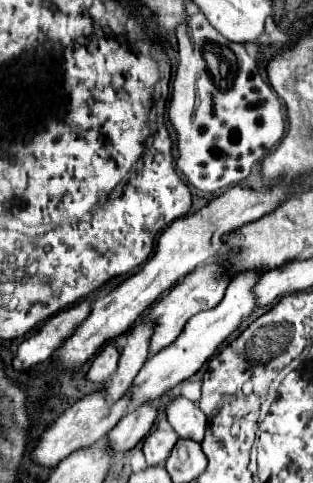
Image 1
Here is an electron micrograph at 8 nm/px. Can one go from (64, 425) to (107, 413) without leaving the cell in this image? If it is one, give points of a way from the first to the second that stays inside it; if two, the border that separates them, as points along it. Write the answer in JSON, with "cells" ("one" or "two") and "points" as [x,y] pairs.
{"cells":"one","points":[[85,414]]}

